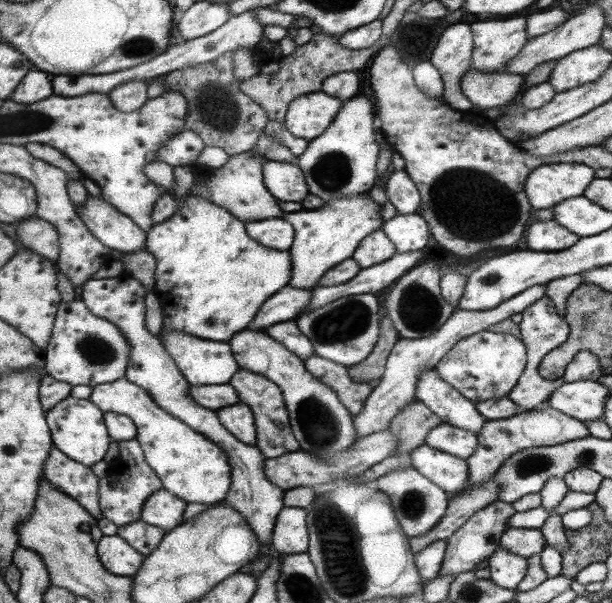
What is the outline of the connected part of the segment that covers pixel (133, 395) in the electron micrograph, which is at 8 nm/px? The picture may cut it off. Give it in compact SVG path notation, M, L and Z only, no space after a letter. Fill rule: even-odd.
M121 378L93 388L90 400L103 413L125 414L137 428L136 441L141 444L146 462L161 479L163 488L189 503L221 503L231 489L231 463L223 447L215 445L171 413L163 411L142 387Z

